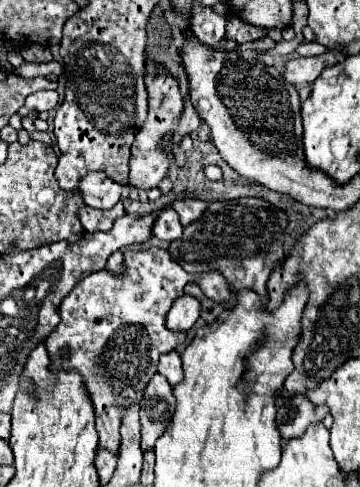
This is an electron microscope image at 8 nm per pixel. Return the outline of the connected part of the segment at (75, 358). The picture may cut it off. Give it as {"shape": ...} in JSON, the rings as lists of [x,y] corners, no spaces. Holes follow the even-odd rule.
{"shape":[[[150,247],[144,251],[126,251],[124,271],[120,275],[114,275],[108,269],[88,275],[72,289],[72,293],[62,301],[58,309],[60,325],[56,325],[56,329],[44,341],[50,355],[50,371],[52,375],[56,375],[58,371],[78,371],[82,375],[96,413],[96,431],[100,437],[98,447],[112,451],[112,455],[116,455],[120,447],[120,417],[124,415],[124,409],[132,405],[132,401],[140,403],[150,377],[156,375],[158,357],[162,353],[176,351],[176,347],[186,341],[186,333],[174,333],[166,327],[166,313],[174,299],[184,295],[184,287],[190,281],[192,275],[186,273],[166,249]],[[64,347],[70,349],[70,355],[66,359],[60,355]]]}

